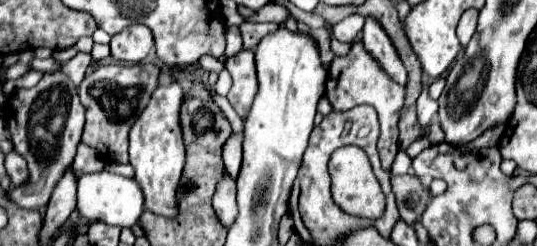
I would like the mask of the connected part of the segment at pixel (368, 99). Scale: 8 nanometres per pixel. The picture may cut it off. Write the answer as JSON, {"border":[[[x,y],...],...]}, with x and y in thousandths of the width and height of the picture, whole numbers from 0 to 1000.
{"border":[[[665,163],[657,171],[657,195],[650,211],[650,228],[639,236],[624,236],[616,276],[613,276],[613,309],[609,309],[609,341],[605,341],[605,390],[616,415],[620,447],[628,455],[642,455],[654,447],[669,423],[687,423],[702,447],[706,463],[706,504],[709,504],[709,553],[706,553],[706,634],[709,634],[709,675],[713,691],[728,691],[728,667],[736,650],[736,626],[743,610],[743,455],[750,439],[750,398],[754,398],[754,358],[736,341],[709,276],[706,260],[683,220],[683,203],[676,195],[676,179]]]}

